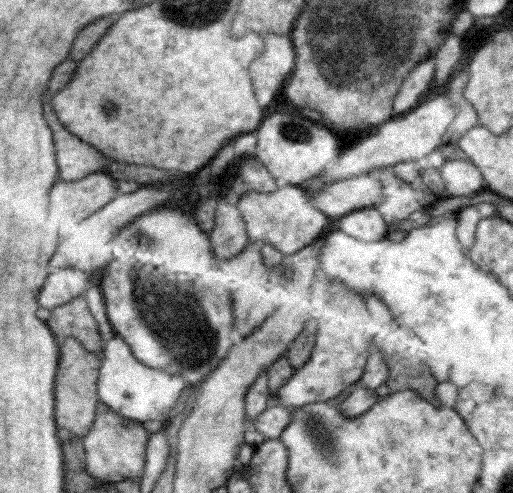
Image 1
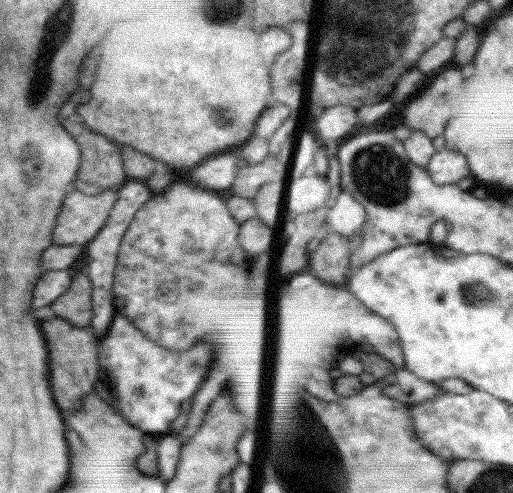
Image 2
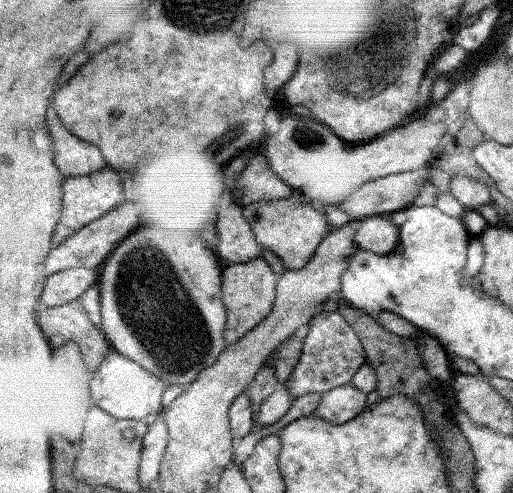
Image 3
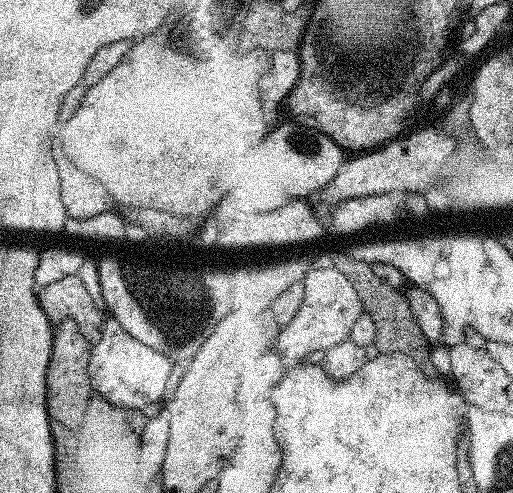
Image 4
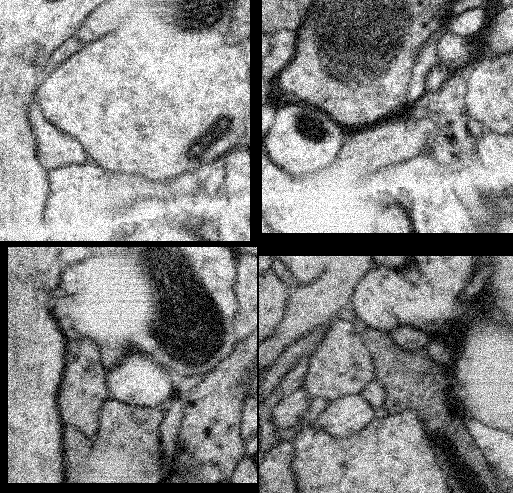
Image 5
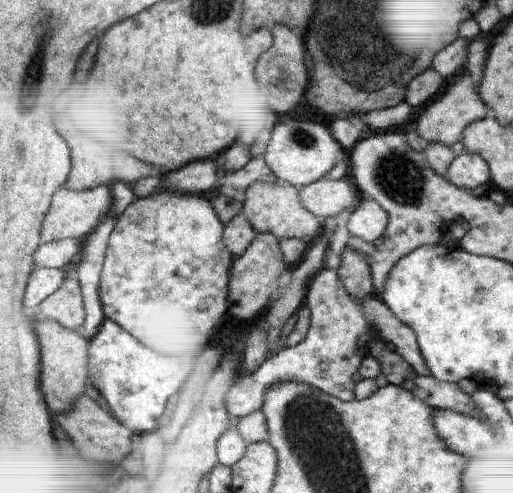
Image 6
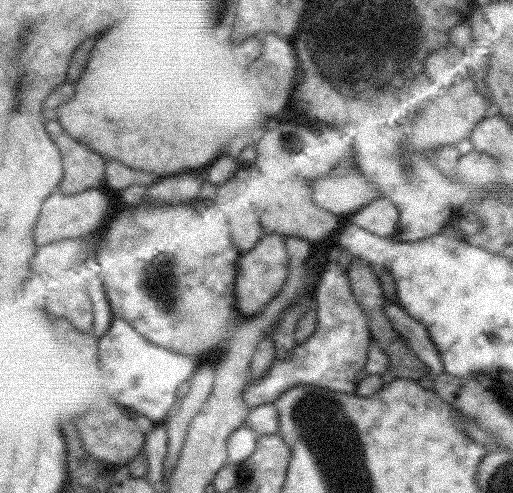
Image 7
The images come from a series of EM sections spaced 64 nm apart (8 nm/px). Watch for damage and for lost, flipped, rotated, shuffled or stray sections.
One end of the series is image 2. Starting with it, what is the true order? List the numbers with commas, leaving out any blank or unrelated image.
2, 6, 7, 1, 4, 3, 5

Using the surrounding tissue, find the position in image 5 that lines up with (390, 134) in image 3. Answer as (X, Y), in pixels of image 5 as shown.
(387, 121)

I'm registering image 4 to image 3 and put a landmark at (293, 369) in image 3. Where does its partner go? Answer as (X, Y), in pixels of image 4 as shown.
(290, 322)

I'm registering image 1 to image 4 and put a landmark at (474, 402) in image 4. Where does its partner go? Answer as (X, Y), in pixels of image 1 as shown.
(483, 435)

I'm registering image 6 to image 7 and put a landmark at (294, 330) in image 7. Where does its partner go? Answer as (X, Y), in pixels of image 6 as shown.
(285, 335)

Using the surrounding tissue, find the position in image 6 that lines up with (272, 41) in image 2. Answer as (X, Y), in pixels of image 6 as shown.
(256, 39)

